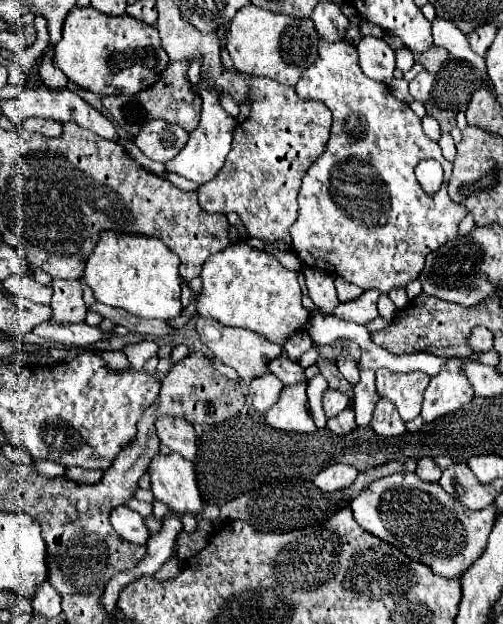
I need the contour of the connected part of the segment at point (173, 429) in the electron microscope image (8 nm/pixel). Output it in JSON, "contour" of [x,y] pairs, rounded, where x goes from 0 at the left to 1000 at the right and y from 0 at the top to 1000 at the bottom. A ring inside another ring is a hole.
{"contour":[[[316,670],[308,676],[312,699],[320,712],[336,715],[344,724],[360,728],[376,740],[392,731],[392,699],[384,683],[364,670]]]}

